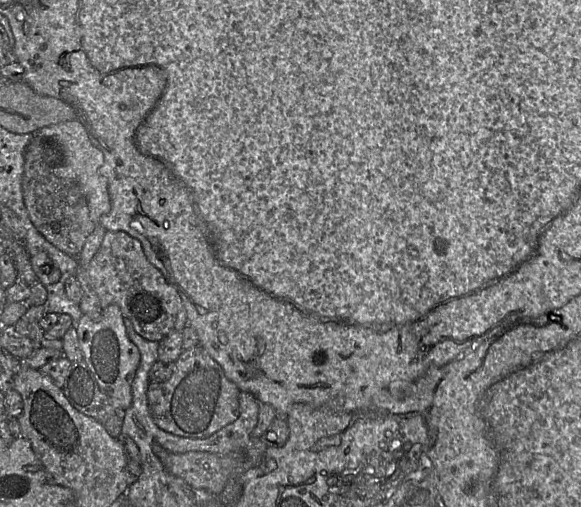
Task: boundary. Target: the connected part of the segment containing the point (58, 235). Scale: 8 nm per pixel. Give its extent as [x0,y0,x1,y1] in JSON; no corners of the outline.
[22,134,97,257]

